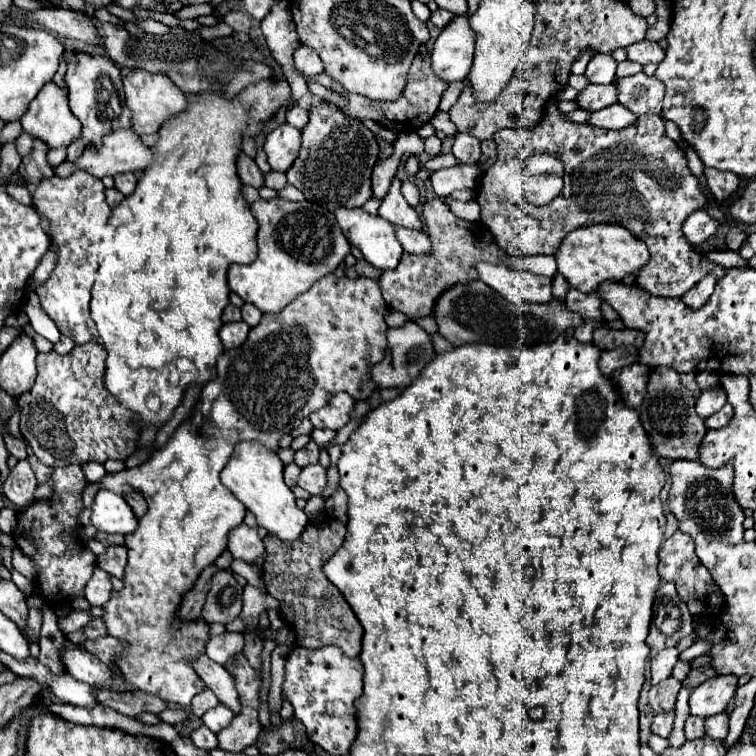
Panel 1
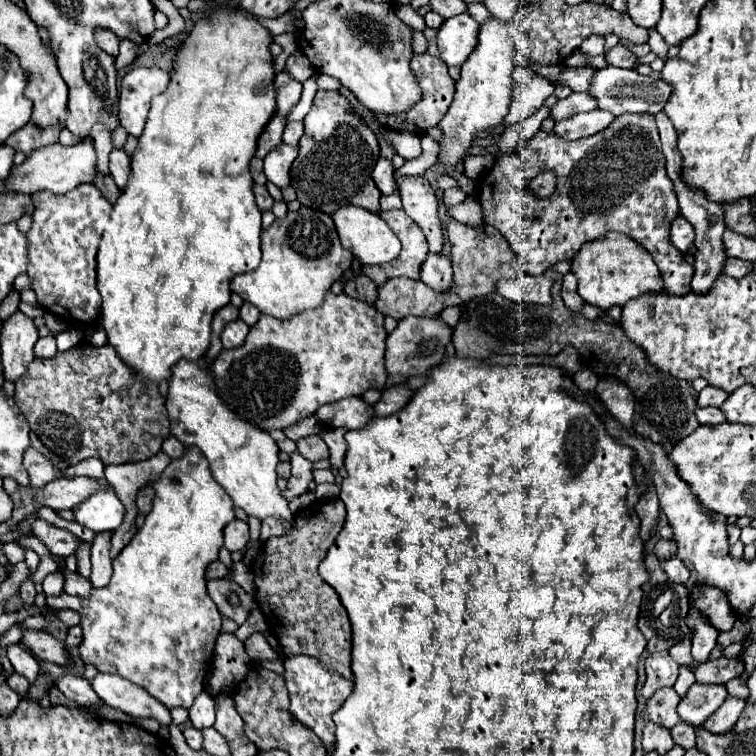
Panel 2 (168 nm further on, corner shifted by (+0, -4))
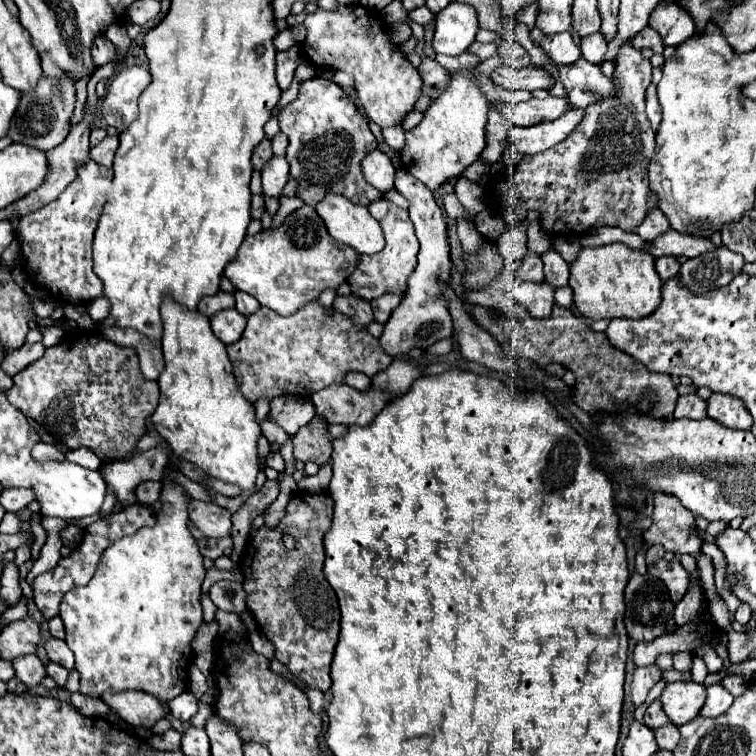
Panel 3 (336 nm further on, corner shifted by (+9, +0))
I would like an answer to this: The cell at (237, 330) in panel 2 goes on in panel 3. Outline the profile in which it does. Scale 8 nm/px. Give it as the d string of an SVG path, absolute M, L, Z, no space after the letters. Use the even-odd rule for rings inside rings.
M227 308L221 312L215 312L211 318L211 328L215 332L215 336L223 342L223 344L233 344L241 338L243 330L245 330L245 316L239 314L235 308Z

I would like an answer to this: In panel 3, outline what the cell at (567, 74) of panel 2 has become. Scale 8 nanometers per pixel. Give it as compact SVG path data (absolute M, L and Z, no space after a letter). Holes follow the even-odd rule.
M497 66L495 72L491 74L491 80L497 84L497 86L503 86L505 90L527 90L527 92L533 92L533 90L539 90L539 88L549 88L553 86L553 78L539 70L539 68L511 68L511 66Z

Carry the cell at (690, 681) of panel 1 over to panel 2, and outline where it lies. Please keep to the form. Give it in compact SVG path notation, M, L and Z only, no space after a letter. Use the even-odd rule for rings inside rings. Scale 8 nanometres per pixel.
M718 658L706 664L700 664L694 674L696 682L706 682L706 684L726 684L732 678L738 678L744 670L744 662L740 658Z

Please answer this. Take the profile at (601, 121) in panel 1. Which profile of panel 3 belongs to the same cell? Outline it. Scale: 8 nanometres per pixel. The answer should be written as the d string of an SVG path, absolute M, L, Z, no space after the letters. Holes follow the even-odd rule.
M569 110L565 112L565 116L559 116L553 122L545 122L545 124L535 124L529 128L511 128L509 132L509 140L513 142L513 148L519 154L537 154L543 152L547 148L551 148L553 144L559 144L561 140L565 140L565 136L569 136L573 132L573 128L581 122L583 110Z

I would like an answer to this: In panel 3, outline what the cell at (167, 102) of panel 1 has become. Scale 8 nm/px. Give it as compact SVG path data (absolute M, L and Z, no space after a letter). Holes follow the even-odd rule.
M127 66L119 70L109 86L105 100L101 102L101 114L107 126L125 132L137 118L137 100L149 86L151 74L143 66Z

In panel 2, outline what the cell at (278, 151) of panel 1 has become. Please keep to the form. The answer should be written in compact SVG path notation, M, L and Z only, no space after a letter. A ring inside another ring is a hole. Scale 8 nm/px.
M280 144L264 158L264 174L278 188L290 184L290 166L296 160L296 154L298 154L298 146Z

